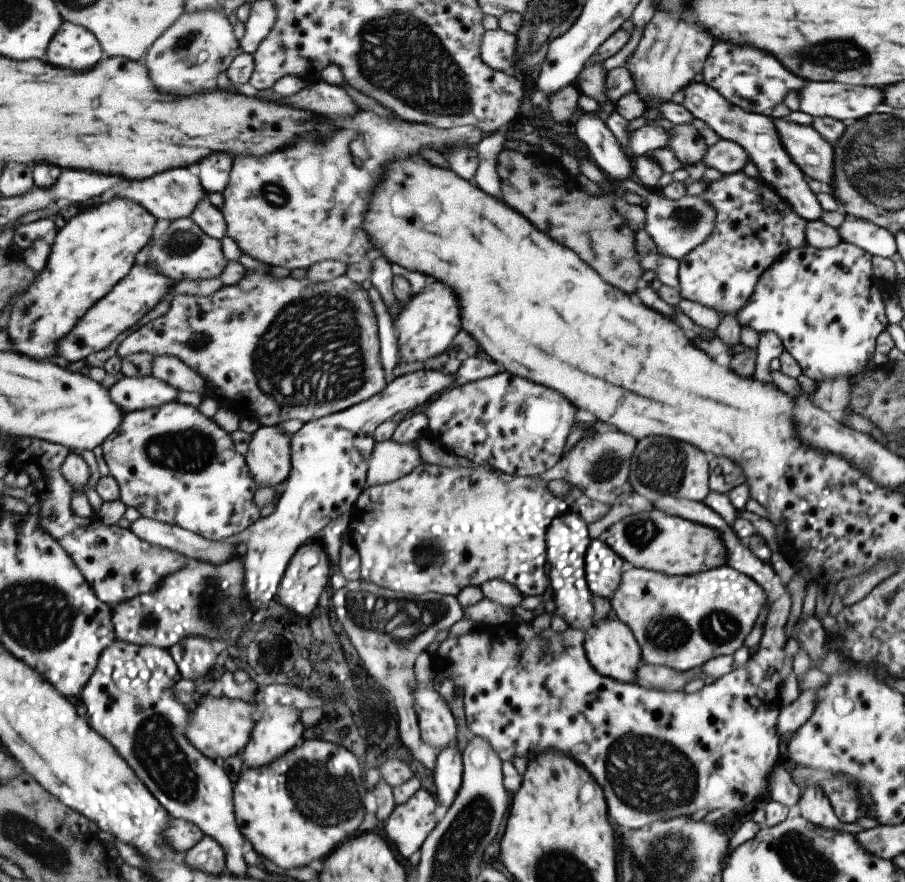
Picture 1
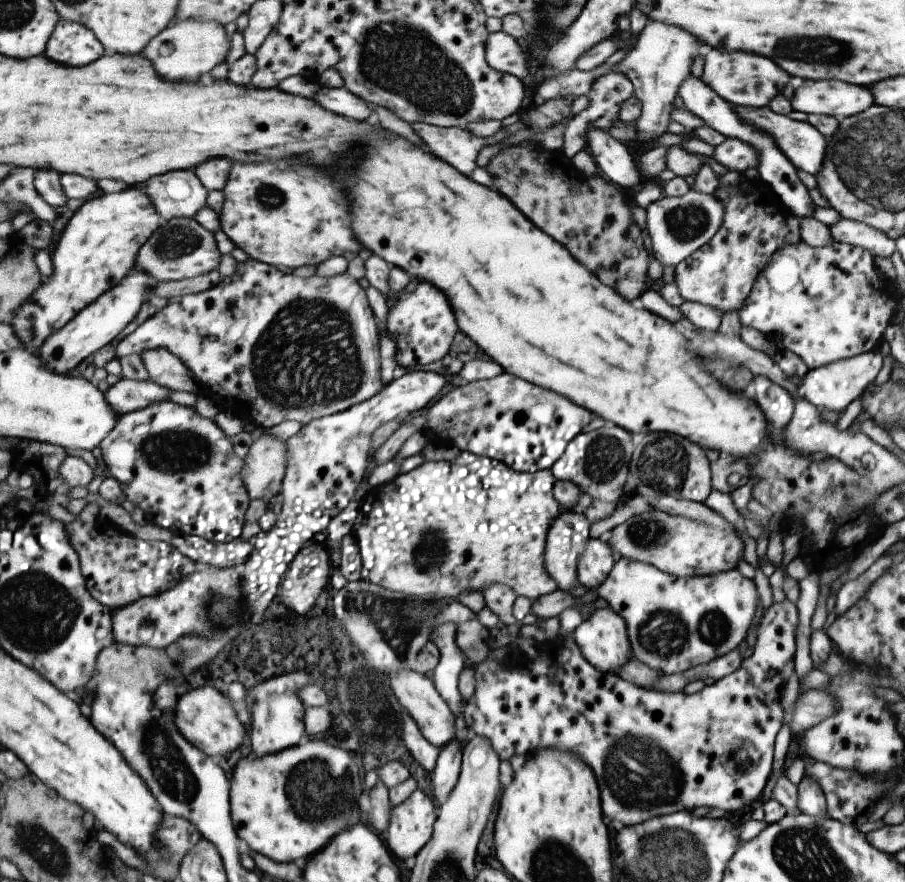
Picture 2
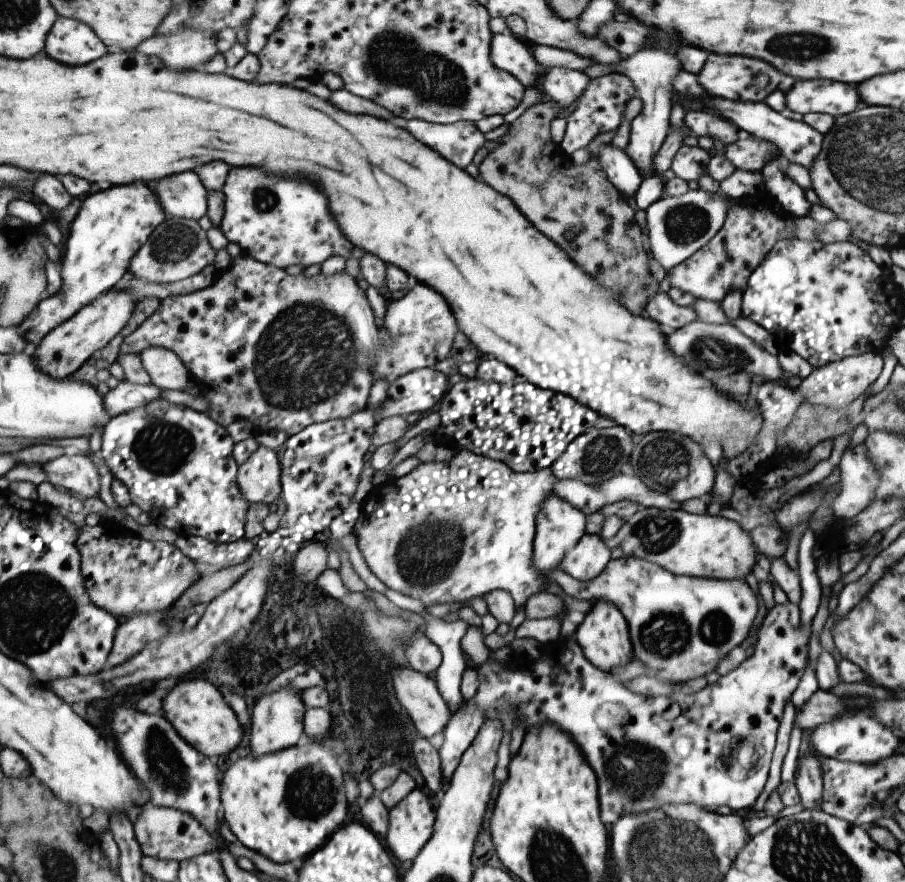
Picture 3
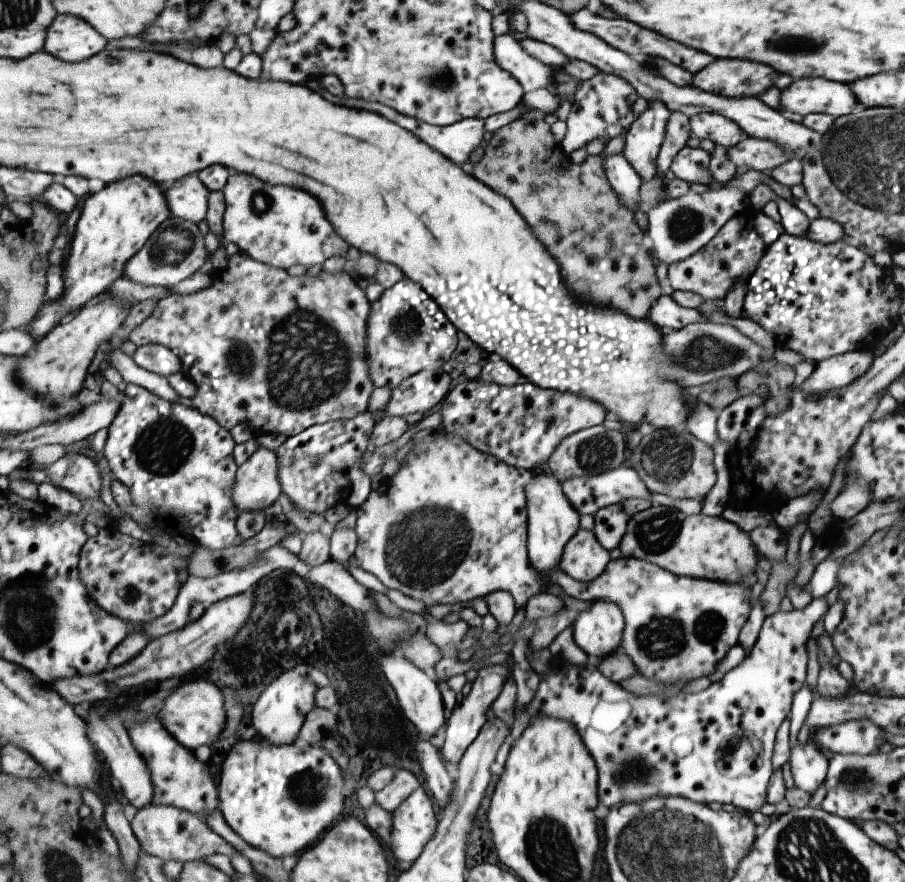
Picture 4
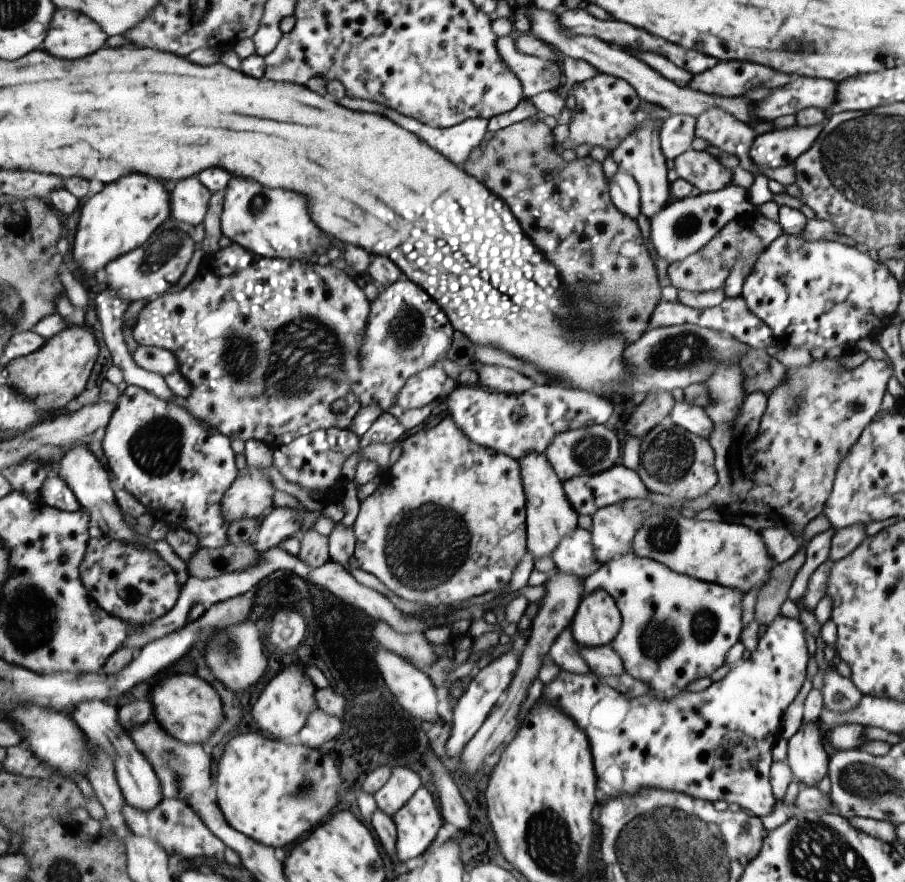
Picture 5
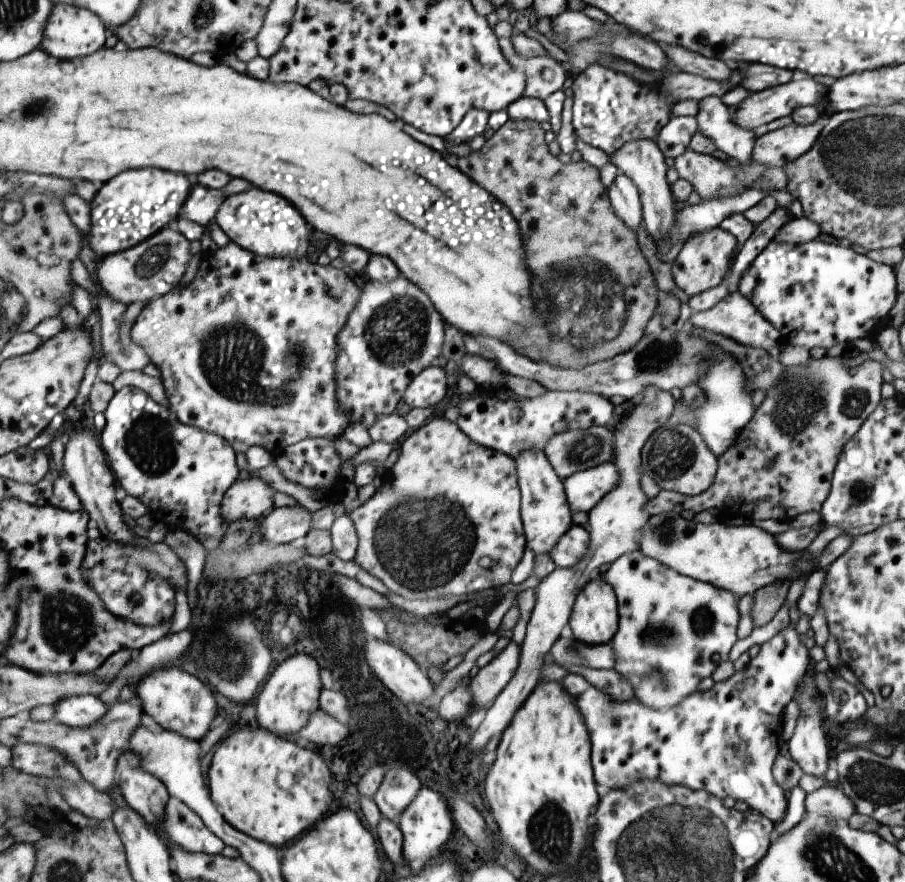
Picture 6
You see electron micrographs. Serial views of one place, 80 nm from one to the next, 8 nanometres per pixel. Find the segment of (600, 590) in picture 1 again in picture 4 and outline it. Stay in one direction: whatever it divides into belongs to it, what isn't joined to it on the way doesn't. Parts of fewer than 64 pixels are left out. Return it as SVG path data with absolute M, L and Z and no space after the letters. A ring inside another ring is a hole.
M580 528L566 544L561 564L557 568L575 580L587 582L601 575L610 560L609 551L598 543L594 533Z

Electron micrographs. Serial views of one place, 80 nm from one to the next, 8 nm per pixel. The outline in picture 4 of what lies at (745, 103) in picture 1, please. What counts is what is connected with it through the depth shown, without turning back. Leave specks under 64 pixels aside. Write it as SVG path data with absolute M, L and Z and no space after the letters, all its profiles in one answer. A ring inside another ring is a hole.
M716 58L692 74L690 85L724 97L757 97L774 86L778 72L770 66L743 59Z

